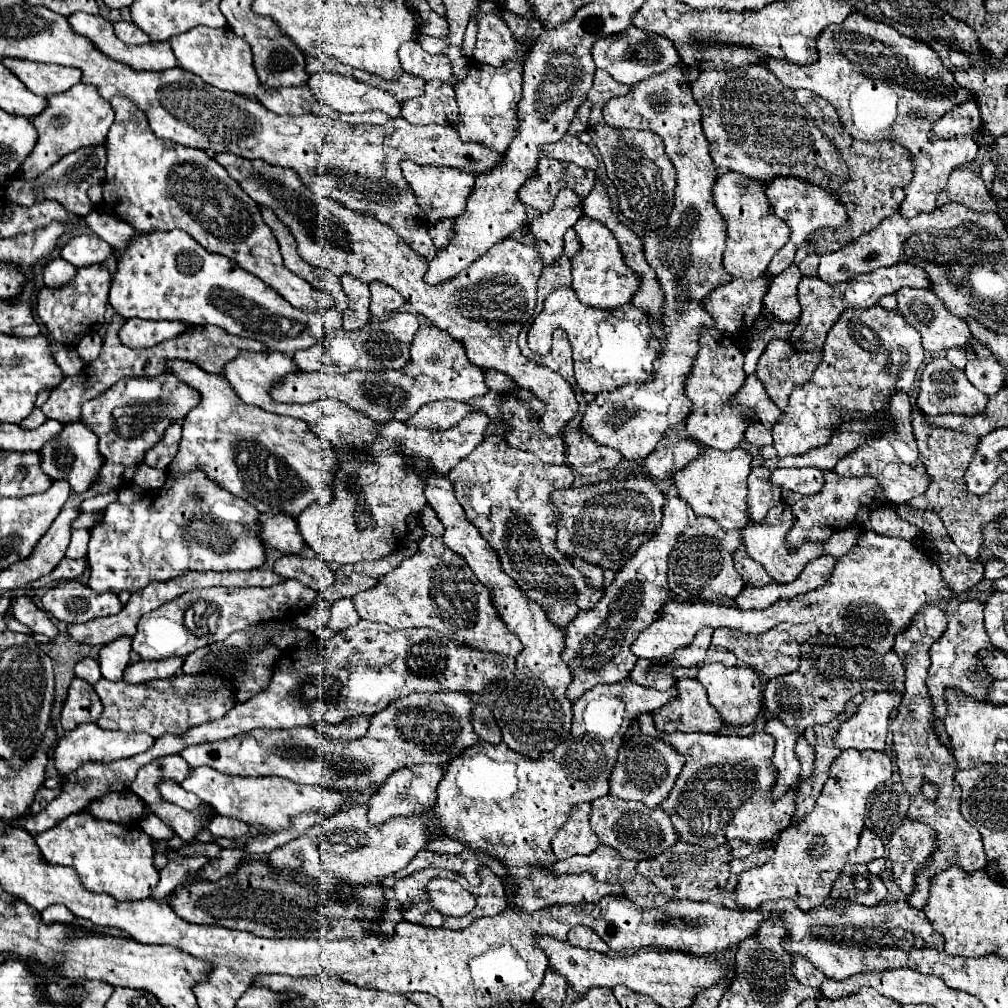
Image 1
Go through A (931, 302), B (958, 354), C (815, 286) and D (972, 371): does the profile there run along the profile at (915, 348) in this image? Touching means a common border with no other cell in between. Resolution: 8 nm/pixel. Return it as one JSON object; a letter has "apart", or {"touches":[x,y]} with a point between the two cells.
{"A":{"touches":[913,327]},"B":"apart","C":{"touches":[838,318]},"D":"apart"}

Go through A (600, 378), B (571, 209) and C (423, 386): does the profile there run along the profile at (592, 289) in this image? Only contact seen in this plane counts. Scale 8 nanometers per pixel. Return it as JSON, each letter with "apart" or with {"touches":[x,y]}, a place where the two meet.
{"A":{"touches":[589,304]},"B":{"touches":[577,220]},"C":"apart"}

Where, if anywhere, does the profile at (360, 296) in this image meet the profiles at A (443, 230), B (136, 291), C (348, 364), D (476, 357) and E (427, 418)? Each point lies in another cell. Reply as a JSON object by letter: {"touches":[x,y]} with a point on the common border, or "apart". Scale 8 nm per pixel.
{"A":"apart","B":{"touches":[341,319]},"C":{"touches":[358,328]},"D":{"touches":[355,277]},"E":"apart"}

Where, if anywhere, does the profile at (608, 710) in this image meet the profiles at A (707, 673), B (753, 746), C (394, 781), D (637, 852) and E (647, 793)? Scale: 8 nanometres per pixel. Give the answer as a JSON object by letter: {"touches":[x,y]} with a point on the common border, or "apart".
{"A":"apart","B":{"touches":[641,714]},"C":{"touches":[406,815]},"D":{"touches":[598,797]},"E":{"touches":[614,765]}}

